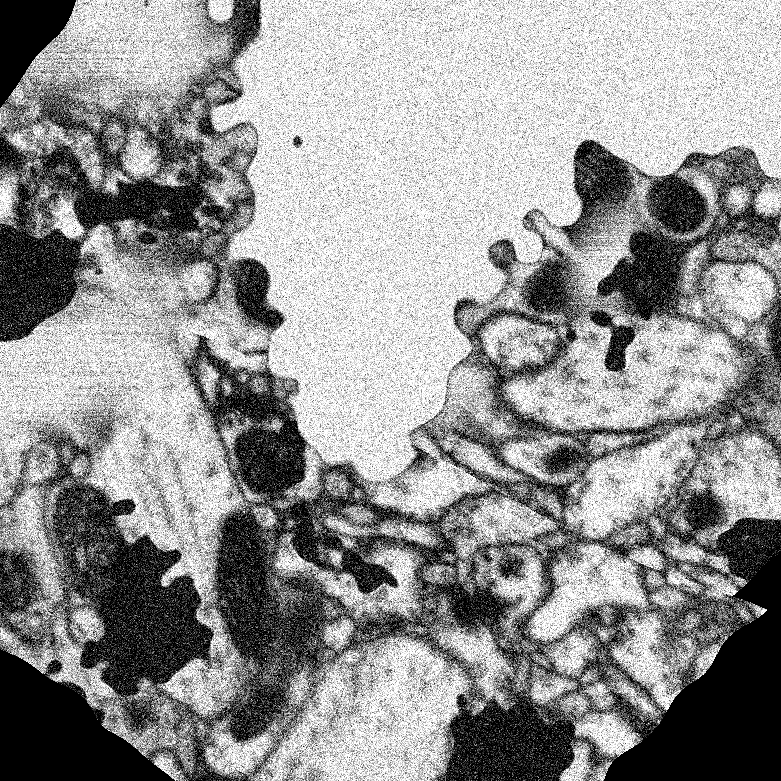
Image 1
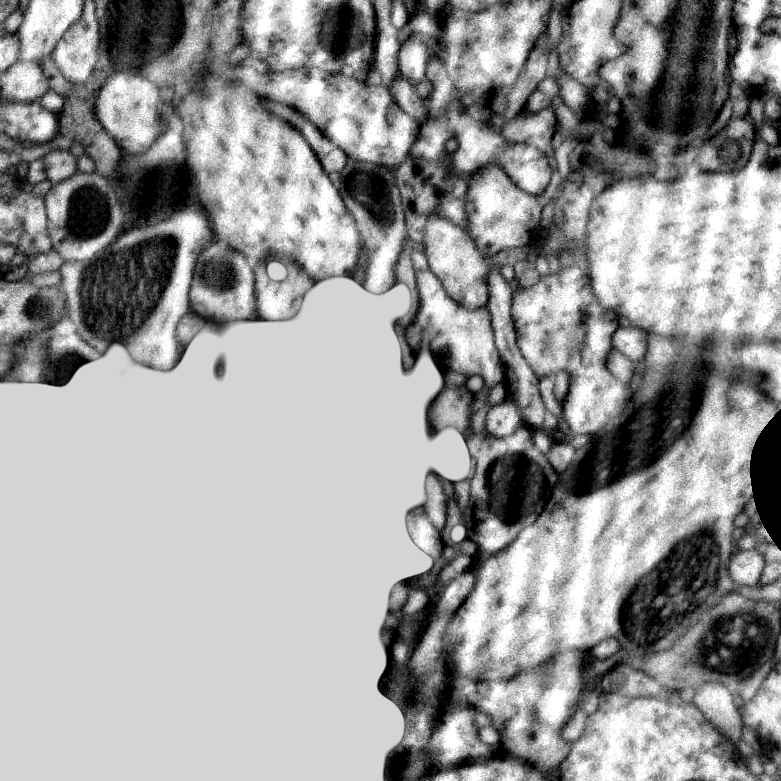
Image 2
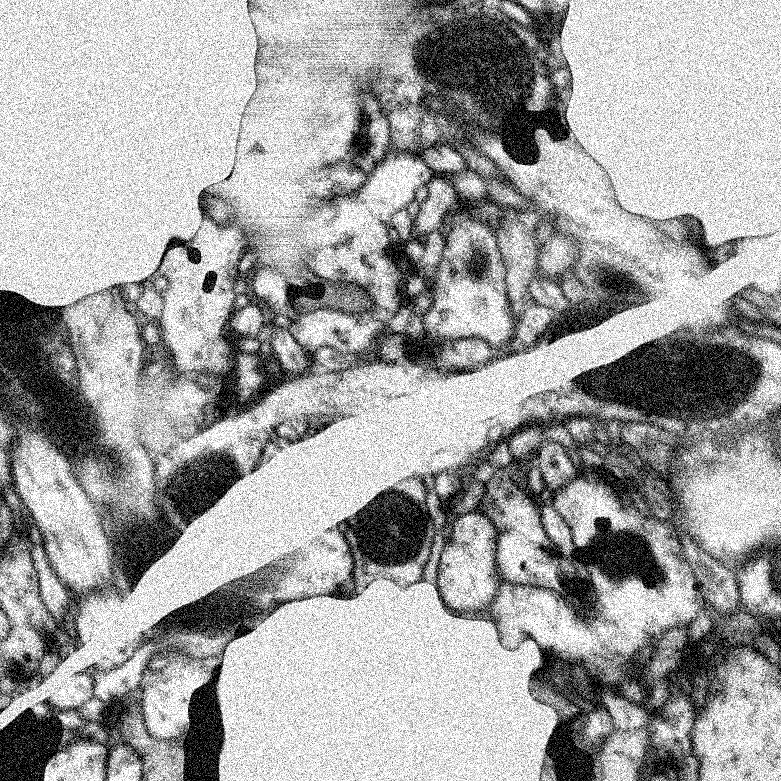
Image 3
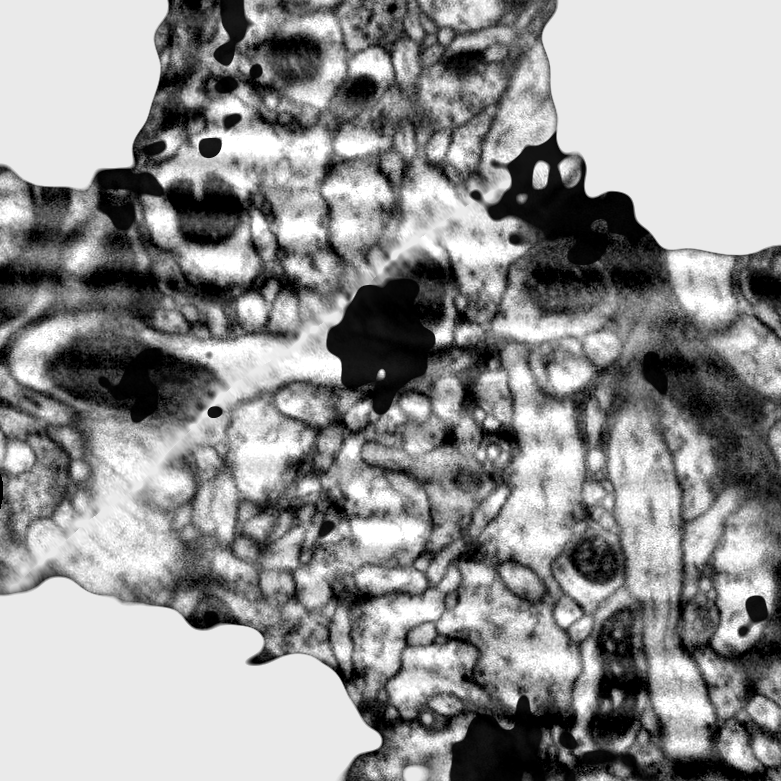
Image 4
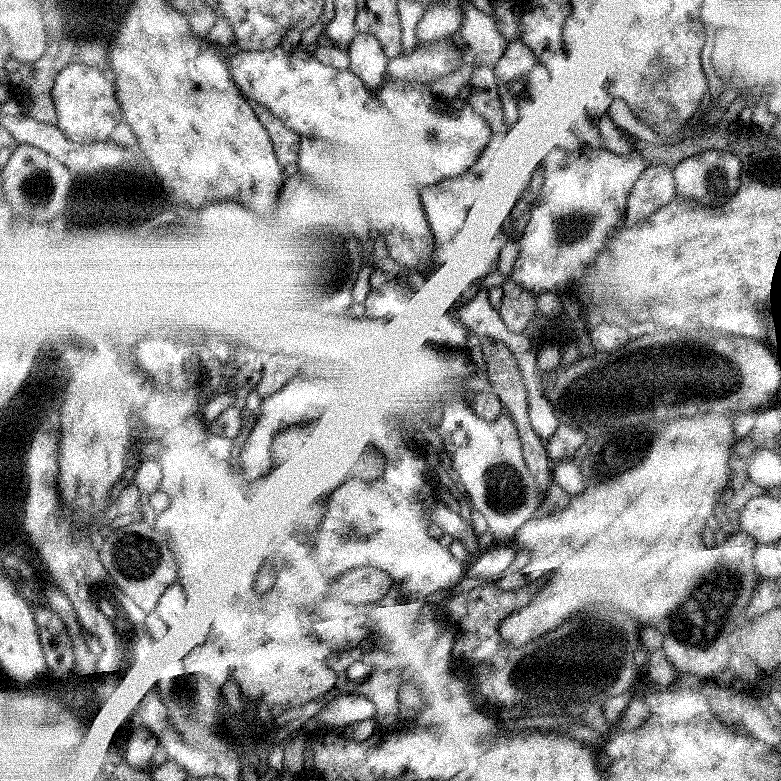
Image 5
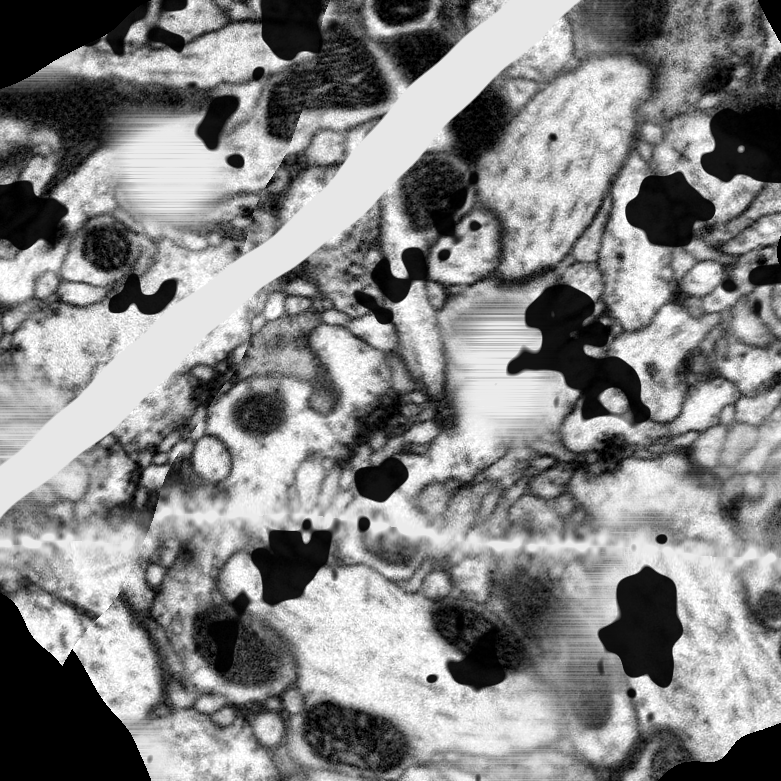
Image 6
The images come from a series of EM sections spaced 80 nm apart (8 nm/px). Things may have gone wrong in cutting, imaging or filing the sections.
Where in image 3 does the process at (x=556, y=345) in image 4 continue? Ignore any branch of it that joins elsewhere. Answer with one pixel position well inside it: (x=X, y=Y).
(x=197, y=401)

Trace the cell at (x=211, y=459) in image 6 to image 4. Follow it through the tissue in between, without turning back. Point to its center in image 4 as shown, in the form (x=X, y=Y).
(x=372, y=581)

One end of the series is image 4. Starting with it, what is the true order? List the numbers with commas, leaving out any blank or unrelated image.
4, 3, 5, 6, 1, 2

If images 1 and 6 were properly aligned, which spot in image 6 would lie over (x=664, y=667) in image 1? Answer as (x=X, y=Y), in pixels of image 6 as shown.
(x=766, y=342)

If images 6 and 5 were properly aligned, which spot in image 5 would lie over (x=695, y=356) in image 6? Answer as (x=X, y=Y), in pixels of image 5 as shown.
(x=435, y=89)

